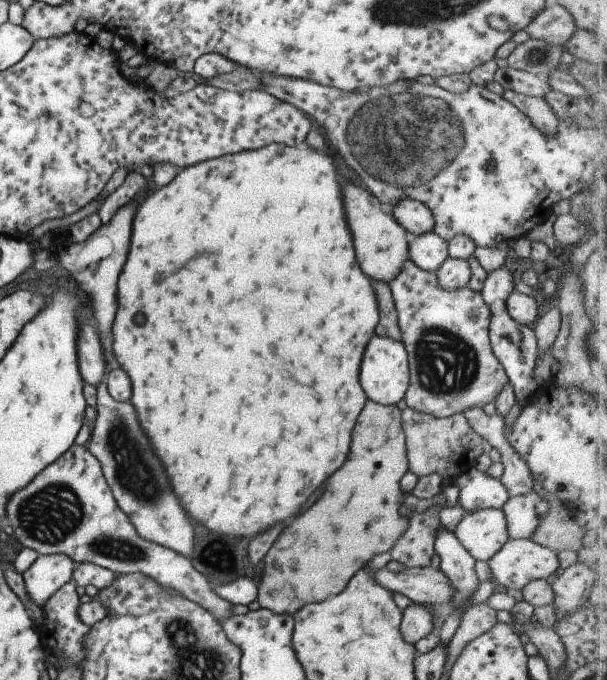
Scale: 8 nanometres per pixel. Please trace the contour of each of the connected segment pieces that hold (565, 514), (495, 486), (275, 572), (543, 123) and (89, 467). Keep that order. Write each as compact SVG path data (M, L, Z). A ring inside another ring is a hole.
M533 481L533 491L549 502L547 514L533 530L531 540L556 553L571 550L578 553L589 542L589 535L579 528L572 514L552 494L545 492Z
M473 467L458 475L455 483L459 487L456 500L465 513L481 508L500 509L510 497L500 478L491 478Z
M366 399L350 431L350 442L349 452L347 453L345 462L343 462L343 466L341 466L339 470L335 470L327 480L322 482L323 490L321 490L320 497L297 517L290 519L284 525L281 532L279 532L279 536L277 536L273 544L271 544L271 548L265 553L263 557L263 574L261 574L261 580L259 580L256 586L256 600L261 609L270 610L273 614L287 614L293 616L301 606L305 606L305 604L309 604L309 602L319 602L323 600L323 598L327 598L327 596L337 594L340 590L343 590L349 578L351 578L359 568L364 567L375 554L389 552L391 546L395 544L395 540L407 530L408 516L401 516L401 514L399 514L399 504L401 504L402 498L404 497L404 494L399 490L399 480L401 480L401 476L408 471L404 436L401 430L400 410L397 409L395 405L383 406L377 404L377 402L373 402L373 400Z
M504 90L502 97L522 112L539 132L543 132L545 136L555 136L559 120L543 97L530 97L510 90Z
M71 445L25 488L13 492L5 504L5 517L22 548L31 548L38 555L65 554L75 565L91 562L117 575L139 572L199 604L216 621L231 616L231 604L213 592L214 586L193 568L188 557L146 541L135 532L115 504L99 461L82 446Z

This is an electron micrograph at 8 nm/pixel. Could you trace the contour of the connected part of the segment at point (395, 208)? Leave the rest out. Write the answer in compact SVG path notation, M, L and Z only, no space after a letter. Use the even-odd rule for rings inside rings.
M402 198L393 204L391 212L397 224L410 236L433 231L433 216L419 201Z

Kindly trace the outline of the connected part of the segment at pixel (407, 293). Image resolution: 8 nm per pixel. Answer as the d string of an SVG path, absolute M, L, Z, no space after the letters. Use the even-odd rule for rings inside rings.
M408 258L401 264L399 274L397 274L391 282L387 282L387 288L389 288L391 298L393 298L393 308L395 308L395 314L397 315L397 324L401 333L401 342L407 355L408 386L407 390L405 390L403 400L407 407L423 414L428 414L433 417L448 417L455 413L462 413L464 410L467 410L467 408L482 407L485 406L485 404L489 404L489 402L493 402L493 398L499 394L499 390L503 390L503 386L507 386L508 376L491 350L487 332L489 308L485 306L485 302L483 302L480 292L472 291L467 286L457 288L457 290L443 290L443 288L439 288L439 284L437 284L437 276L435 276L435 273L436 272L425 272L425 270L421 270Z

